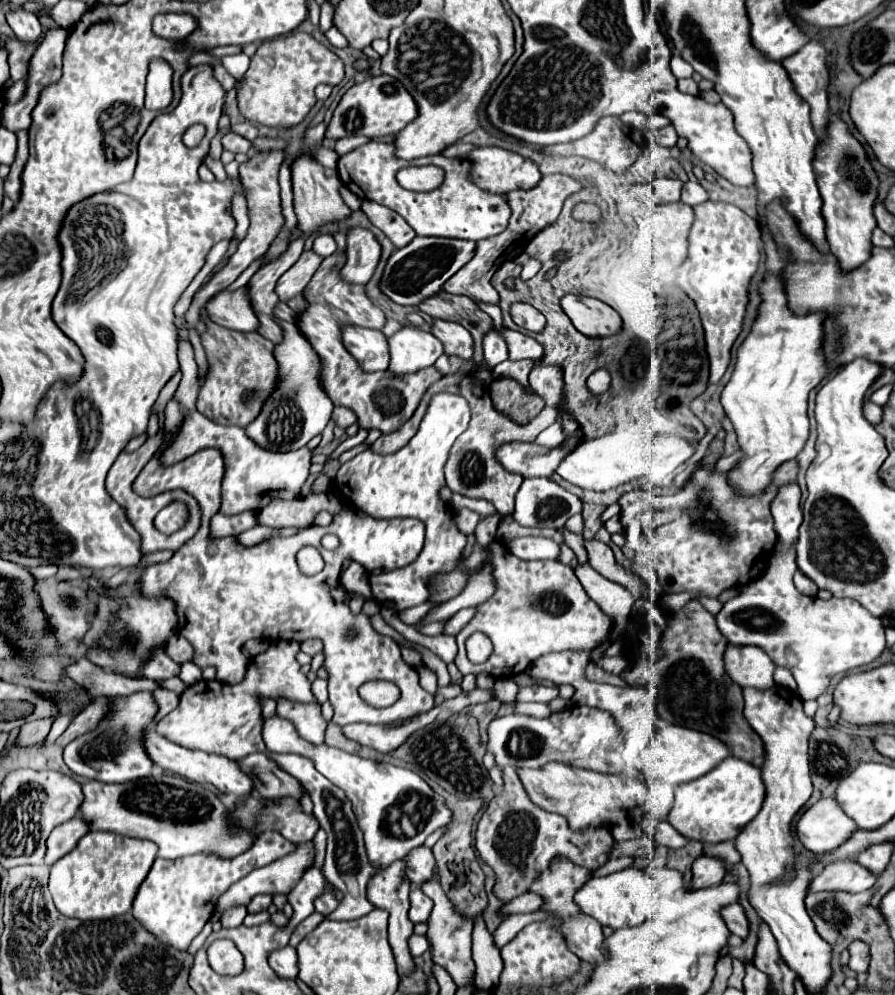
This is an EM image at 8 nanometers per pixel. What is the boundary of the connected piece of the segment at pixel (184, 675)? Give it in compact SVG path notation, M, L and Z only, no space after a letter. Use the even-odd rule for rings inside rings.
M186 662L186 664L182 666L180 678L182 678L184 682L188 682L188 684L196 684L196 682L202 680L202 668L196 666L194 662Z

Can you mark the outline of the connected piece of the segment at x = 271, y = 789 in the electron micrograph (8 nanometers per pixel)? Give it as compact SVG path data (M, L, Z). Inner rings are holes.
M250 754L238 762L242 770L250 770L250 774L258 778L258 790L254 790L254 796L264 796L264 798L290 796L296 802L300 802L302 796L308 792L298 778L284 772L268 754Z

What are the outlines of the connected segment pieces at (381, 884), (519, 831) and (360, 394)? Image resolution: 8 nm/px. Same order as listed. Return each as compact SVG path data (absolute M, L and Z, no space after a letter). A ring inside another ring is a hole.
M398 860L394 864L390 864L390 870L384 870L384 874L376 874L370 882L368 882L368 900L376 906L376 908L384 908L390 912L390 928L388 928L388 938L390 938L390 946L394 950L396 962L398 962L398 972L408 974L412 972L412 956L408 950L408 936L414 930L414 924L408 918L408 894L410 894L410 880L406 876L406 862Z
M504 766L502 770L504 770L504 792L502 796L492 798L476 830L476 850L496 874L496 884L492 892L498 900L510 902L512 898L528 892L530 882L536 876L536 870L548 866L550 858L554 856L568 856L572 862L592 870L606 864L608 860L606 850L610 850L610 842L614 842L608 830L572 832L568 828L566 818L550 814L530 802L518 778L516 766Z
M332 254L324 258L322 266L310 280L310 286L306 288L306 296L310 298L310 306L304 314L298 316L298 326L302 334L308 338L312 348L322 358L322 382L328 388L328 394L334 404L348 406L358 414L358 424L364 428L380 428L384 434L398 430L404 422L408 422L418 408L424 392L442 378L442 374L432 366L426 370L420 370L418 374L406 374L406 376L394 376L390 372L364 372L354 356L342 346L342 336L338 326L342 324L358 324L364 328L382 328L386 318L384 312L374 306L366 294L364 286L346 284L340 278L340 268L344 264L344 254Z

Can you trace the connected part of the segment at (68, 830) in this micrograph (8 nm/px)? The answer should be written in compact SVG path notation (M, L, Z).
M74 816L72 820L68 820L62 826L54 828L48 836L48 842L46 842L44 864L52 866L56 860L66 856L86 832L88 832L88 826L80 816Z

